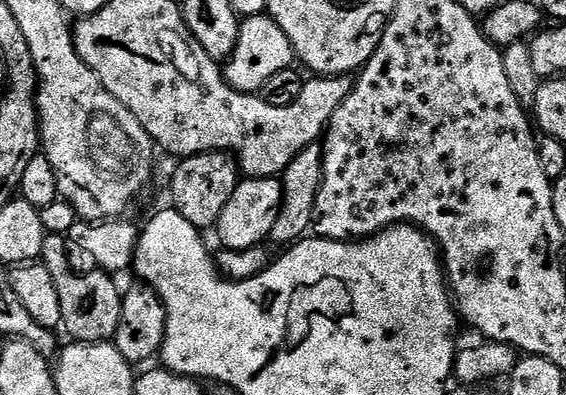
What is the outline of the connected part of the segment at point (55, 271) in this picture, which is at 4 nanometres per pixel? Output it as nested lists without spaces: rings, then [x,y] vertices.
[[[49,233],[42,243],[42,251],[39,260],[50,271],[54,279],[54,287],[58,287],[58,300],[62,302],[62,329],[68,332],[73,342],[85,345],[98,345],[108,343],[115,338],[118,331],[118,323],[122,319],[122,289],[116,286],[117,278],[107,271],[95,271],[96,273],[76,273],[72,261],[68,258],[70,245],[61,234]]]

